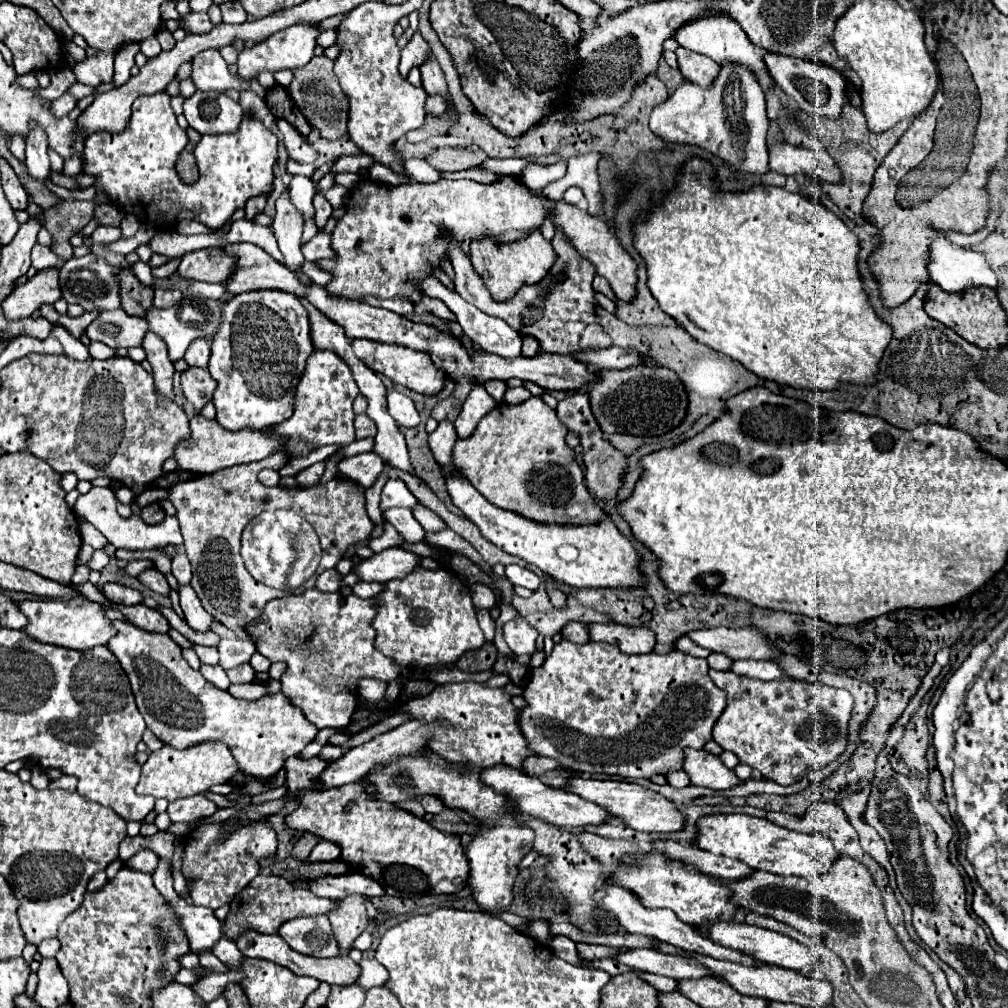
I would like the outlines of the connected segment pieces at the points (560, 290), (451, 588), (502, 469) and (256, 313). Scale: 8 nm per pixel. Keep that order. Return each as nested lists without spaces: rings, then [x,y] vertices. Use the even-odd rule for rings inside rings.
[[[556,230],[556,236],[552,240],[552,248],[558,254],[558,260],[556,260],[552,272],[542,282],[522,288],[512,300],[502,304],[502,302],[492,300],[492,296],[484,288],[480,276],[474,272],[474,268],[470,264],[470,256],[458,244],[452,244],[448,256],[450,256],[450,262],[456,272],[456,278],[454,278],[456,292],[466,302],[480,308],[482,312],[486,312],[490,316],[498,316],[502,320],[508,320],[508,324],[514,330],[518,330],[520,334],[530,334],[530,336],[538,338],[540,348],[546,352],[574,354],[576,350],[584,350],[588,346],[592,346],[592,348],[610,346],[612,342],[610,342],[608,334],[602,332],[602,326],[598,324],[598,320],[594,316],[594,308],[598,304],[594,300],[594,290],[592,290],[592,280],[596,276],[594,266],[588,260],[584,260],[566,242],[566,236],[560,230]]]
[[[418,566],[406,578],[386,582],[384,590],[372,600],[376,604],[374,648],[400,668],[454,664],[464,652],[478,650],[484,644],[470,588],[446,568],[426,570]]]
[[[530,398],[522,404],[502,402],[478,422],[472,436],[456,440],[452,464],[498,508],[524,514],[536,522],[592,524],[604,512],[584,486],[574,450],[564,442],[566,434],[566,426],[542,398]],[[544,482],[548,482],[546,492]],[[576,504],[582,504],[582,512],[570,516],[570,508]]]
[[[260,290],[260,292],[244,292],[236,294],[232,300],[222,306],[224,320],[212,336],[212,354],[208,370],[212,378],[218,382],[214,390],[214,406],[216,406],[216,422],[228,430],[244,430],[244,428],[268,428],[272,424],[280,424],[292,414],[294,390],[304,372],[306,358],[314,350],[310,340],[310,322],[308,312],[300,304],[296,296],[290,292],[276,290]]]

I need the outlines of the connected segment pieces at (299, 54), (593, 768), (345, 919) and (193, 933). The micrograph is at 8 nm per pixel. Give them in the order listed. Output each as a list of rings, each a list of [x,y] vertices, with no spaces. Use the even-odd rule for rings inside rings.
[[[296,24],[284,32],[276,32],[272,34],[268,40],[252,46],[252,48],[244,48],[238,56],[238,74],[246,80],[256,80],[262,72],[278,72],[278,70],[296,70],[304,64],[308,64],[314,56],[314,48],[316,48],[316,36],[318,32],[314,30],[316,24]]]
[[[562,640],[554,646],[552,654],[546,658],[546,662],[540,668],[532,670],[532,676],[528,680],[528,684],[524,686],[522,692],[524,700],[526,700],[526,708],[522,708],[518,712],[518,726],[520,732],[524,734],[524,738],[528,740],[528,748],[540,756],[548,756],[554,758],[562,768],[568,770],[576,770],[576,772],[584,772],[584,774],[610,774],[610,776],[622,776],[622,778],[650,778],[652,774],[666,774],[670,770],[680,770],[682,768],[682,760],[684,754],[682,750],[686,746],[690,748],[702,748],[710,738],[712,738],[712,726],[718,720],[718,716],[722,714],[722,710],[726,708],[726,692],[720,690],[708,676],[708,664],[704,658],[694,658],[690,654],[682,654],[682,652],[670,652],[670,654],[636,654],[636,656],[626,656],[622,654],[616,646],[612,644],[596,644],[596,642],[588,642],[588,644],[572,644],[568,640]]]
[[[362,896],[342,898],[338,902],[338,906],[328,914],[338,948],[340,948],[338,956],[342,956],[342,958],[348,956],[356,936],[360,936],[370,926],[370,918],[366,914],[364,902],[366,900]]]
[[[160,860],[156,872],[154,872],[154,886],[166,900],[168,908],[176,916],[176,922],[180,922],[180,928],[184,928],[188,940],[190,940],[190,950],[200,954],[202,950],[212,950],[216,940],[222,934],[220,922],[216,920],[214,912],[204,906],[190,904],[188,900],[180,898],[178,892],[172,886],[172,874],[168,862]]]

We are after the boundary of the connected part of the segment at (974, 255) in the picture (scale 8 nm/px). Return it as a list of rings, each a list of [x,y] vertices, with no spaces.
[[[934,232],[934,240],[932,240],[930,248],[928,248],[928,258],[930,258],[930,262],[928,262],[930,280],[936,282],[946,292],[962,292],[962,290],[966,290],[970,286],[990,286],[990,288],[996,288],[996,284],[998,284],[996,274],[990,270],[986,258],[982,254],[952,244],[946,238],[944,232]]]

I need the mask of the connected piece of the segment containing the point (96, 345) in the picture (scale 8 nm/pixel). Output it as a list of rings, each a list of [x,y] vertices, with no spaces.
[[[91,341],[88,351],[92,358],[98,360],[106,360],[116,355],[116,350],[111,349],[107,345],[97,341]]]

